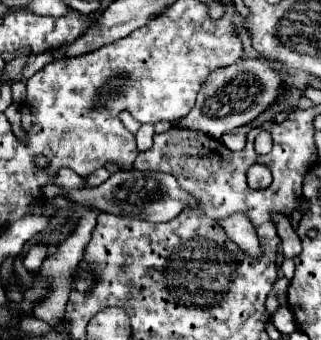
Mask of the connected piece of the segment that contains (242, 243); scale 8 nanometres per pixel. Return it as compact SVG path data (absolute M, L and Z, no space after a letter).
M234 213L226 219L222 219L222 223L218 223L226 235L242 249L246 251L246 255L260 259L262 257L262 247L258 241L258 235L254 231L254 225L250 223L250 219L246 219L246 215L242 213Z

